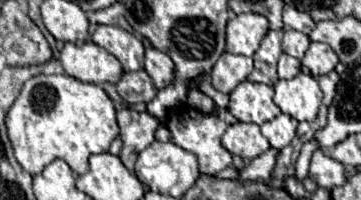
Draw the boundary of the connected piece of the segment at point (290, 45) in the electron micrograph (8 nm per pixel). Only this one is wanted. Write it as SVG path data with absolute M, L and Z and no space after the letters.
M285 30L283 42L281 42L283 52L289 54L289 56L293 56L293 58L297 58L297 60L303 58L303 54L309 48L309 44L311 44L309 36L303 34L303 32L297 32L297 30Z

